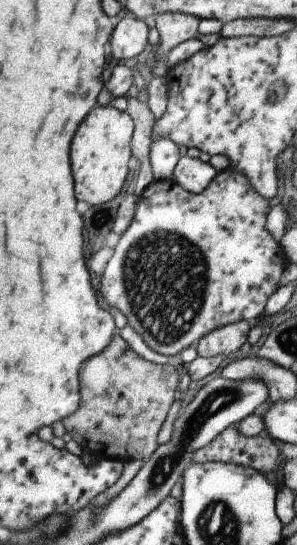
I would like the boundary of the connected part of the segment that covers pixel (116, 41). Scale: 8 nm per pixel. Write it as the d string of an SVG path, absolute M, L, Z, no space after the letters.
M121 18L110 35L110 53L118 61L136 57L147 43L149 29L140 18Z

